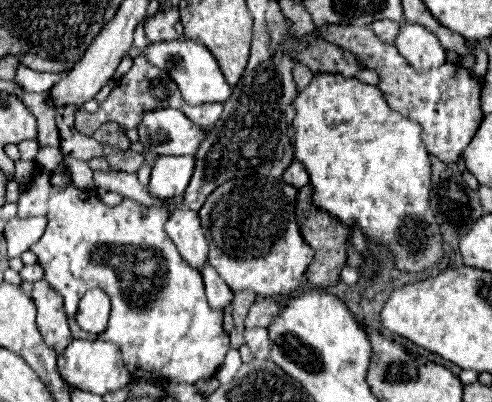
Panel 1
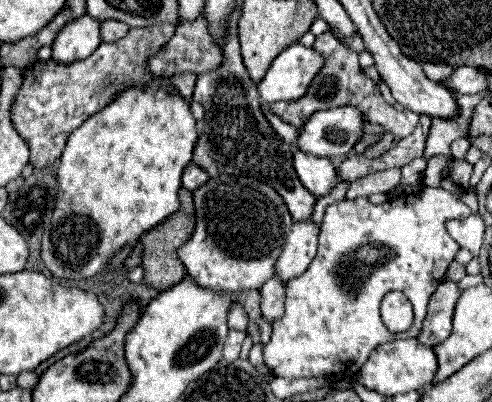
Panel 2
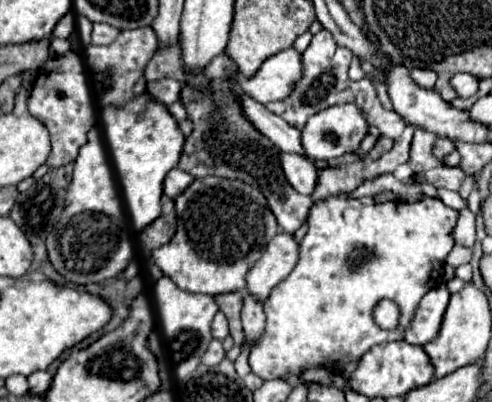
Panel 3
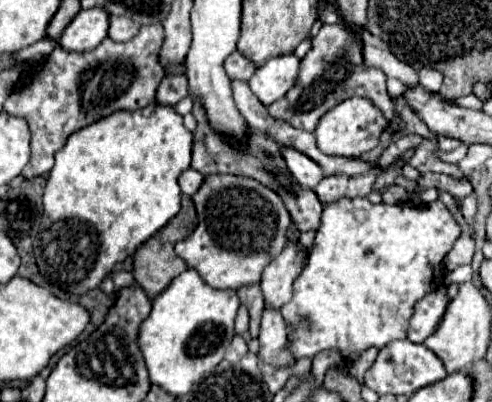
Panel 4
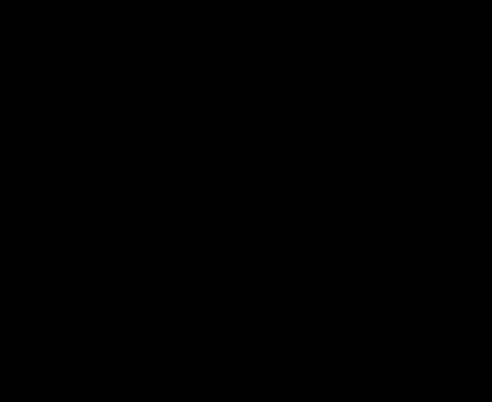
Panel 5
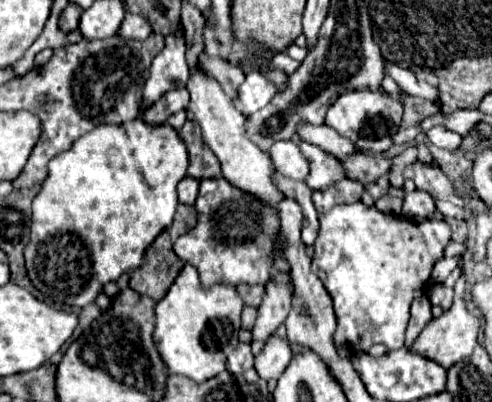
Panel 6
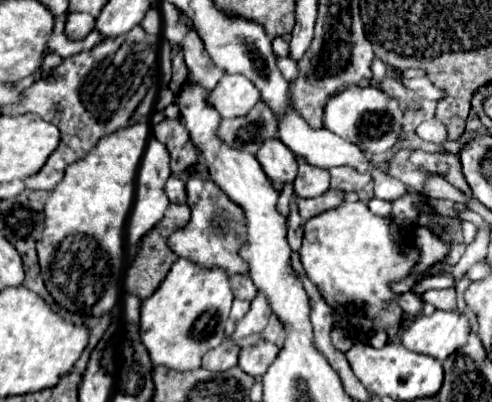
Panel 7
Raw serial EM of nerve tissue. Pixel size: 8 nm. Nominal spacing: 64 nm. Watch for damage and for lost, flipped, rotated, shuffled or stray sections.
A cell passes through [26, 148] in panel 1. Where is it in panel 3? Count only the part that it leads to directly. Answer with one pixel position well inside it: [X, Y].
[444, 148]

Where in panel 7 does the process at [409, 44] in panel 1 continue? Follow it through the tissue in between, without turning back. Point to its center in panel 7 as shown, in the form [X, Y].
[125, 11]

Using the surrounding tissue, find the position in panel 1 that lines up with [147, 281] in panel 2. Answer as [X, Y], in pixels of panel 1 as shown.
[344, 281]

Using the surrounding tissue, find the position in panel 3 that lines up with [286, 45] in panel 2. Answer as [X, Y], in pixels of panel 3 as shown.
[281, 46]

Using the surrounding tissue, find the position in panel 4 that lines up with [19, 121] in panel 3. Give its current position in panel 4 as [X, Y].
[1, 125]

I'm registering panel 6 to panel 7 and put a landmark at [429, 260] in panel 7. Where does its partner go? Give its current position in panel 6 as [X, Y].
[431, 265]

